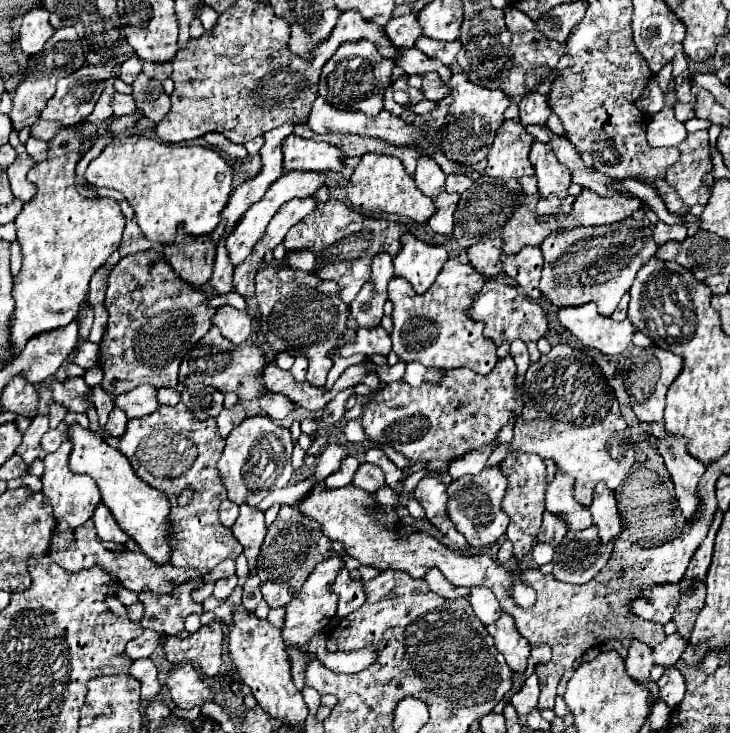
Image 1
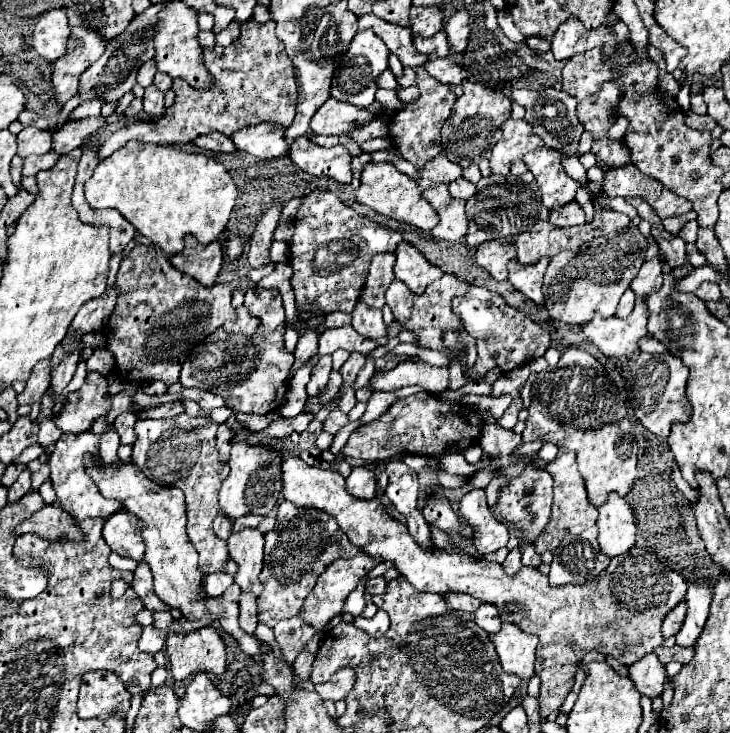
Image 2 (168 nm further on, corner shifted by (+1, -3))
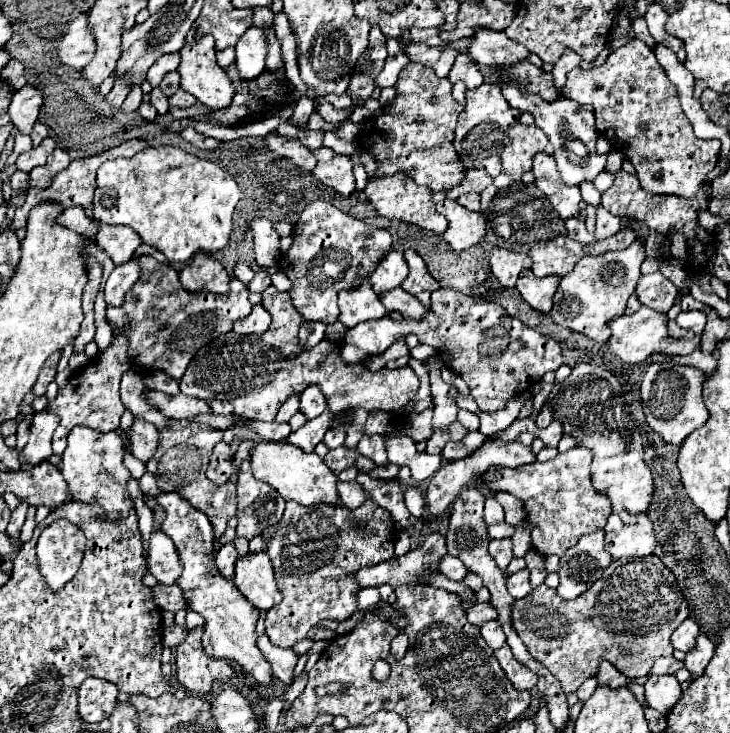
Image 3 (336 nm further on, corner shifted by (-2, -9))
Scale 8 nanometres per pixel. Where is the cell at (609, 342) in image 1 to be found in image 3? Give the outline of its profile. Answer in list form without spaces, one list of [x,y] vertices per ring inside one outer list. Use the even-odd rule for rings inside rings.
[[[642,306],[636,314],[622,316],[618,320],[610,322],[612,336],[606,342],[606,346],[608,346],[608,350],[612,354],[620,356],[620,360],[626,362],[626,364],[642,364],[654,352],[660,352],[660,354],[666,354],[666,356],[672,356],[672,354],[690,354],[694,348],[700,346],[700,338],[698,336],[692,338],[692,340],[672,340],[668,336],[666,322],[668,322],[666,314],[662,314],[658,310],[652,310],[648,306]]]

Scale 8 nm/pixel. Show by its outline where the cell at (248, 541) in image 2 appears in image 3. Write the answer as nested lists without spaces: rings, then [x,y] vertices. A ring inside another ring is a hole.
[[[266,552],[246,554],[238,558],[234,586],[258,610],[270,610],[270,606],[282,600],[274,582],[272,562]]]

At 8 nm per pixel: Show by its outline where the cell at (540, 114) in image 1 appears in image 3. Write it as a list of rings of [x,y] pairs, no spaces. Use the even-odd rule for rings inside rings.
[[[502,86],[504,98],[510,106],[514,106],[520,112],[530,112],[534,116],[534,124],[548,136],[550,144],[554,146],[554,160],[558,166],[558,174],[562,182],[568,184],[580,184],[584,180],[594,180],[606,164],[606,156],[596,154],[596,140],[598,130],[594,126],[594,112],[592,106],[578,104],[568,98],[558,98],[552,102],[546,102],[544,98],[538,98],[538,94],[526,94],[520,90],[514,90],[514,86]]]

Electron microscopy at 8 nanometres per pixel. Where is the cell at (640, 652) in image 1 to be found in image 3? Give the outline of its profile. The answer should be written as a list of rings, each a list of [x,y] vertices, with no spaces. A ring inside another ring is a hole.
[[[650,674],[644,688],[646,688],[646,700],[650,708],[664,712],[664,714],[674,708],[674,704],[678,702],[682,694],[678,680],[670,674],[662,674],[662,676]]]

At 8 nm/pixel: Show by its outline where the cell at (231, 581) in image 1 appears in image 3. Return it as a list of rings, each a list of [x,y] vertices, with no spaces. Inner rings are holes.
[[[226,542],[226,544],[218,550],[218,554],[216,554],[218,572],[220,572],[224,578],[228,578],[228,580],[234,578],[234,562],[236,562],[236,558],[238,558],[238,552],[236,552],[236,548],[234,548],[234,542]]]

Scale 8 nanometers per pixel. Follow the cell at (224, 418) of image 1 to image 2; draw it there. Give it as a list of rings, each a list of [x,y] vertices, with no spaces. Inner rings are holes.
[[[225,424],[219,426],[217,430],[217,450],[219,450],[219,460],[227,462],[229,460],[229,450],[231,450],[231,444],[233,444],[233,430],[227,428]]]

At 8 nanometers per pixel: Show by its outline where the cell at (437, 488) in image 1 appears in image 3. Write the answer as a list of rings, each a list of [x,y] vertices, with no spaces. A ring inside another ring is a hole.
[[[432,532],[420,548],[410,550],[406,556],[394,556],[378,566],[358,570],[354,574],[354,582],[360,588],[376,588],[380,584],[390,584],[394,588],[415,586],[428,574],[438,572],[438,560],[446,554],[446,538],[440,532]]]

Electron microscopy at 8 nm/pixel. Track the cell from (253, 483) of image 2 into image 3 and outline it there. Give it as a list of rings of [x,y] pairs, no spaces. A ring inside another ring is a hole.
[[[244,460],[236,480],[236,502],[238,502],[238,526],[236,534],[254,538],[264,528],[276,524],[284,512],[284,498],[266,482],[256,480],[250,470],[250,462]]]

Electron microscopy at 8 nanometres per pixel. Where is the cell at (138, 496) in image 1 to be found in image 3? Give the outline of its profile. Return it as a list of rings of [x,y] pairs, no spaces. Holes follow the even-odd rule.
[[[162,492],[154,496],[156,506],[164,510],[164,520],[160,524],[160,530],[174,540],[174,546],[180,556],[182,574],[176,580],[176,584],[182,588],[182,596],[186,598],[186,604],[190,610],[198,612],[204,622],[204,634],[202,634],[202,646],[208,656],[214,658],[226,658],[232,662],[238,662],[248,674],[256,678],[256,682],[268,686],[272,684],[272,668],[270,662],[262,656],[262,652],[256,646],[256,620],[258,610],[238,594],[238,590],[232,586],[230,580],[222,578],[216,564],[214,564],[214,544],[212,544],[212,524],[198,508],[194,508],[186,498],[182,498],[176,492]]]

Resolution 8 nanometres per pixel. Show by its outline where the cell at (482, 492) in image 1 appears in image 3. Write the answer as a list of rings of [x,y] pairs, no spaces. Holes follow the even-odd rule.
[[[510,538],[490,540],[490,544],[488,544],[488,552],[490,552],[490,556],[496,560],[498,568],[504,570],[504,568],[510,564],[512,556],[514,556],[514,554],[512,554],[512,540],[510,540]]]

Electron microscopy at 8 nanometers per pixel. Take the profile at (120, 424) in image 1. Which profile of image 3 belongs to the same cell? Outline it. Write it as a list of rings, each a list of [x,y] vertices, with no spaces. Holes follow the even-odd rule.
[[[134,420],[132,428],[130,428],[130,446],[132,446],[132,456],[146,462],[158,446],[156,426],[148,424],[144,420]]]

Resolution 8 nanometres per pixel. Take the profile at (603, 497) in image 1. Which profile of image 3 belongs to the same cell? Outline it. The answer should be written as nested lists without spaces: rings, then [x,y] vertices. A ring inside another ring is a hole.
[[[628,510],[610,514],[604,532],[606,532],[606,552],[614,560],[654,554],[656,534],[646,514],[630,514]]]

